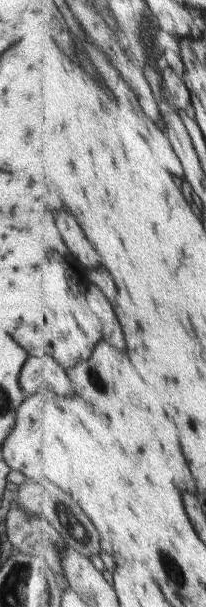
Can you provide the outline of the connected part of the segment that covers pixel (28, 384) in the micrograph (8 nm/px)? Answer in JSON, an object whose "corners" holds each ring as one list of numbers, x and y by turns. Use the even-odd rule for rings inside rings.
{"corners":[[28,357,18,373,18,385,24,395,50,389,58,395,72,393,68,373,52,357]]}

